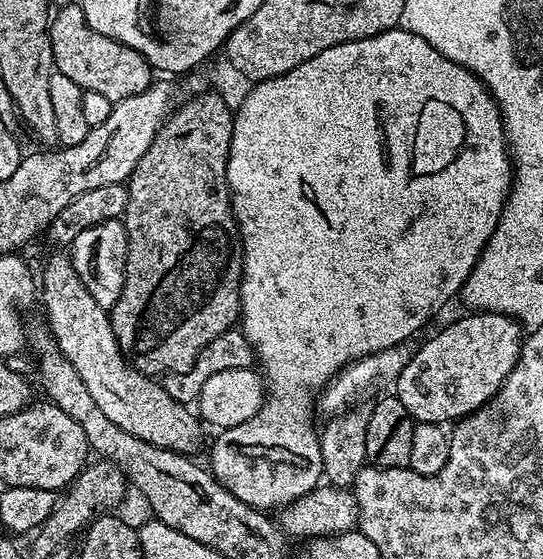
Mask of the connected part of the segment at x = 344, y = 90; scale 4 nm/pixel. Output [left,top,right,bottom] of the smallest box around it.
[208,29,512,512]

